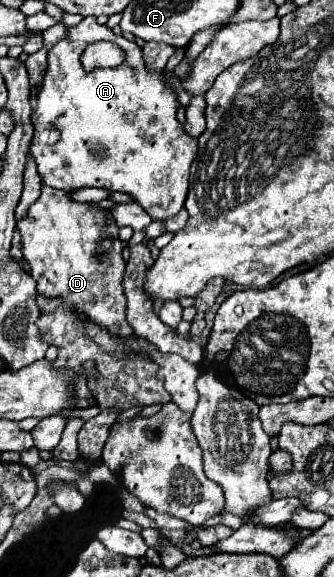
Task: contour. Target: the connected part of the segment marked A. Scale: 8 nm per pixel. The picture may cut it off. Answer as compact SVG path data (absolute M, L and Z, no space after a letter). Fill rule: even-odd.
M85 17L79 25L69 27L65 37L49 49L47 71L37 99L37 111L31 115L34 125L31 155L37 161L43 183L65 191L83 187L121 191L135 197L135 201L155 219L169 219L183 209L189 191L189 167L197 155L197 139L187 135L183 125L175 119L179 109L177 95L167 87L161 73L143 67L143 51L137 43L115 35L107 25L99 25L95 17ZM97 41L117 43L127 53L125 63L117 69L97 67L95 71L85 71L81 65L83 49Z

